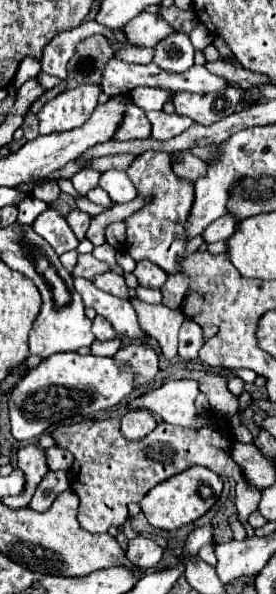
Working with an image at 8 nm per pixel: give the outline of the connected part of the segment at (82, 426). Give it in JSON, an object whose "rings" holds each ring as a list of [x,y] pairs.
{"rings":[[[212,411],[204,415],[206,427],[184,429],[160,423],[150,435],[140,441],[128,441],[116,429],[116,419],[104,421],[80,421],[72,425],[60,425],[52,431],[52,439],[58,447],[68,449],[74,455],[74,463],[68,471],[70,489],[78,495],[78,523],[90,533],[104,533],[110,525],[120,527],[128,519],[128,503],[140,503],[142,497],[158,483],[166,481],[180,471],[202,465],[220,477],[236,479],[236,507],[238,517],[244,523],[246,517],[257,510],[260,503],[258,489],[246,489],[240,475],[240,467],[230,457],[230,429],[226,421]]]}

